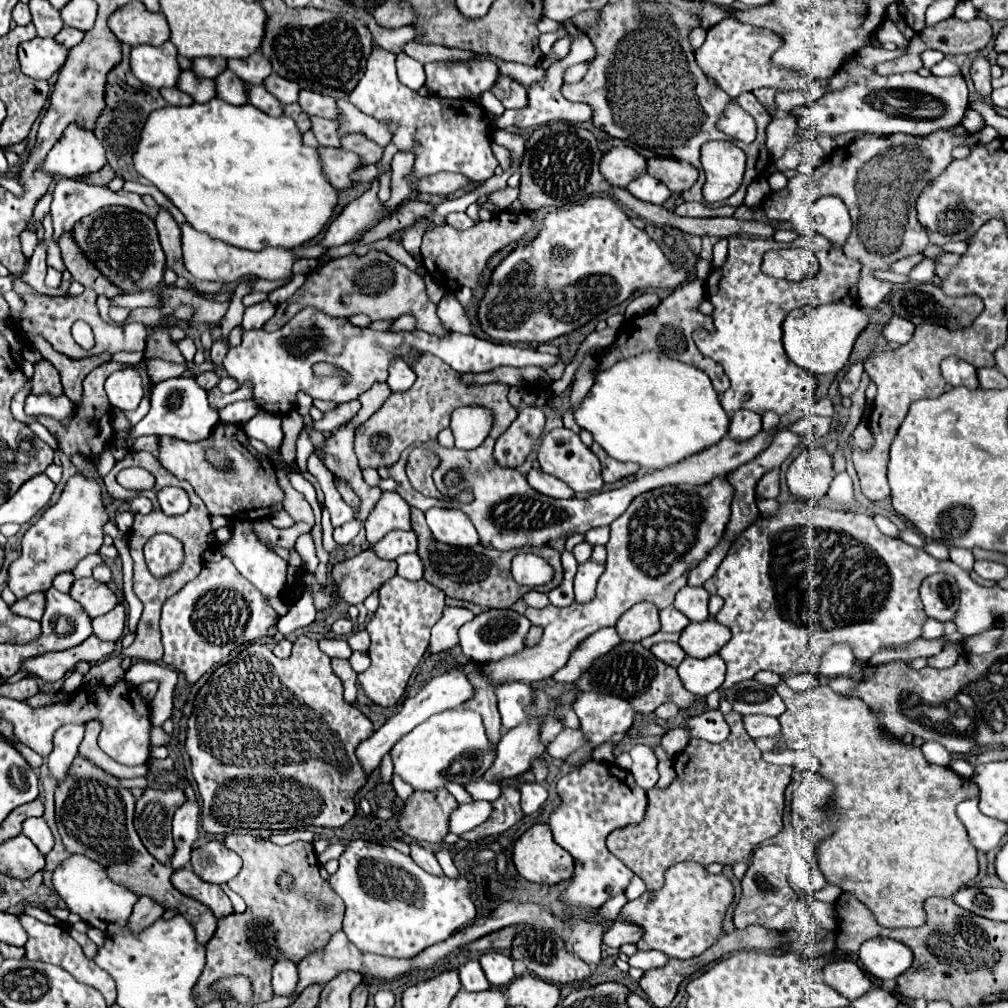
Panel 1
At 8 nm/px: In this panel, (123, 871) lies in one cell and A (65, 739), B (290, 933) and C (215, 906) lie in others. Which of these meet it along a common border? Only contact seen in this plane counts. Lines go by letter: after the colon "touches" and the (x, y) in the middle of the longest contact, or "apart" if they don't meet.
A: touches (67, 771)
B: touches (213, 933)
C: touches (191, 898)

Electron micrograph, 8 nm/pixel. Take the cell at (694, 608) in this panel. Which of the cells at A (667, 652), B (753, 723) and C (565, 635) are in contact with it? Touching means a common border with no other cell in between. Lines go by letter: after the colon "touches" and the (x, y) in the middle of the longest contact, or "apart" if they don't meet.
A: apart
B: apart
C: touches (678, 591)

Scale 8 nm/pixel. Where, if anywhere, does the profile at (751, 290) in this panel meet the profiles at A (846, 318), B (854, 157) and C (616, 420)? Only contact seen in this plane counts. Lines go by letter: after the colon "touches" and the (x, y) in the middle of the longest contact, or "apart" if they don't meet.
A: touches (797, 309)
B: touches (860, 272)
C: touches (723, 407)

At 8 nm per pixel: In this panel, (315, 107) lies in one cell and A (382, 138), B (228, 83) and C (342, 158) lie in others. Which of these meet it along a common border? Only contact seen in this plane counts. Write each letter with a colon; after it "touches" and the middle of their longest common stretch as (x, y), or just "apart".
A: touches (337, 108)
B: apart
C: apart

